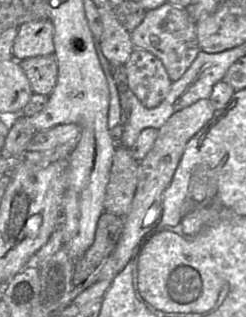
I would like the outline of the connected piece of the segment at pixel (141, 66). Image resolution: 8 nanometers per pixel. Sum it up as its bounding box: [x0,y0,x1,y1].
[125,48,172,108]

